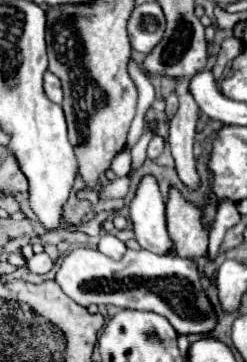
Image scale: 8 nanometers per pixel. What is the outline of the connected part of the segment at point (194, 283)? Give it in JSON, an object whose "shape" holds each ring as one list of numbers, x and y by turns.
{"shape":[[78,248,70,252,60,270,58,284,66,296,80,306,114,304,118,308,138,308,162,314,170,320,178,334,208,336,218,324,214,306,210,304,198,274,198,264,192,258,178,258,170,254,154,254,150,250,126,250,120,260,112,260,98,250]]}

